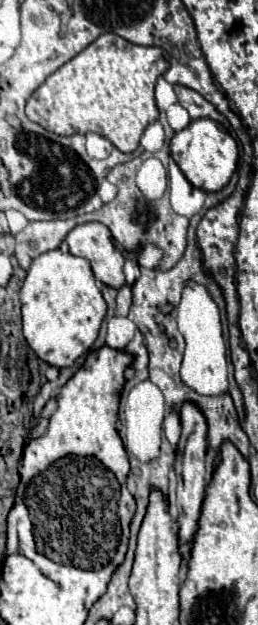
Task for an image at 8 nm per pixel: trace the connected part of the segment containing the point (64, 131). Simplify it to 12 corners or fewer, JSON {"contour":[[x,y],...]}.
{"contour":[[104,33],[32,93],[56,135],[136,151],[158,119],[160,47]]}

